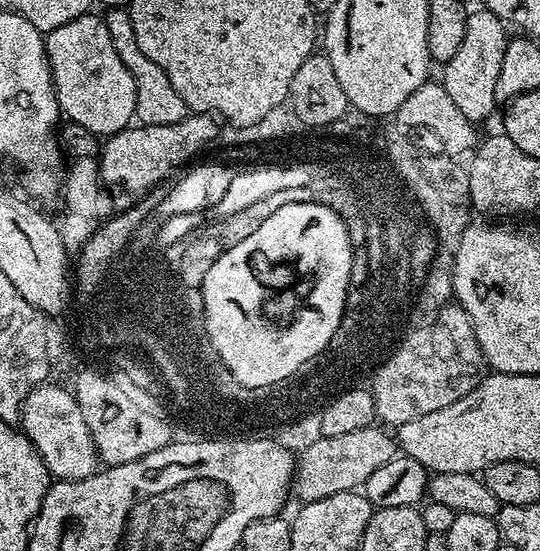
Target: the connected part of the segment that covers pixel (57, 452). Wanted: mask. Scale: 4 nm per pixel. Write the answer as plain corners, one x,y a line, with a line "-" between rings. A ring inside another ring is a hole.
53,382
39,385
20,409
22,431
38,450
42,462
46,462
49,473
56,480
81,480
90,478
98,471
98,457
90,426
82,418
82,406
78,406
75,395

